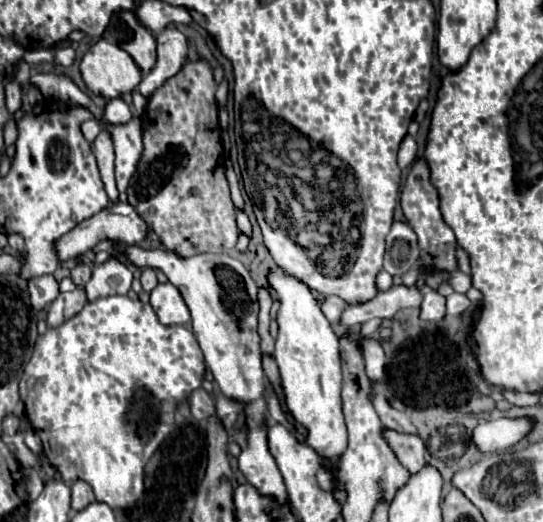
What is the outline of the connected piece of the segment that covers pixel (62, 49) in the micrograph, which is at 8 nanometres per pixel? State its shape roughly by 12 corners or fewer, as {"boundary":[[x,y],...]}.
{"boundary":[[69,45],[53,47],[55,63],[69,67],[75,51]]}

